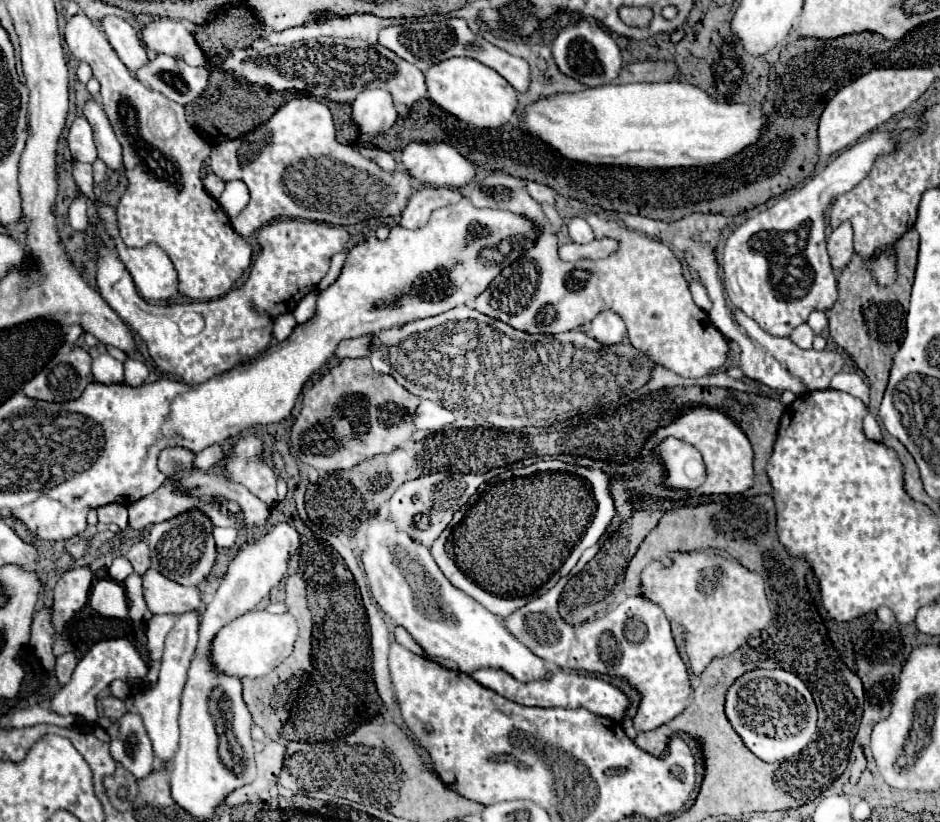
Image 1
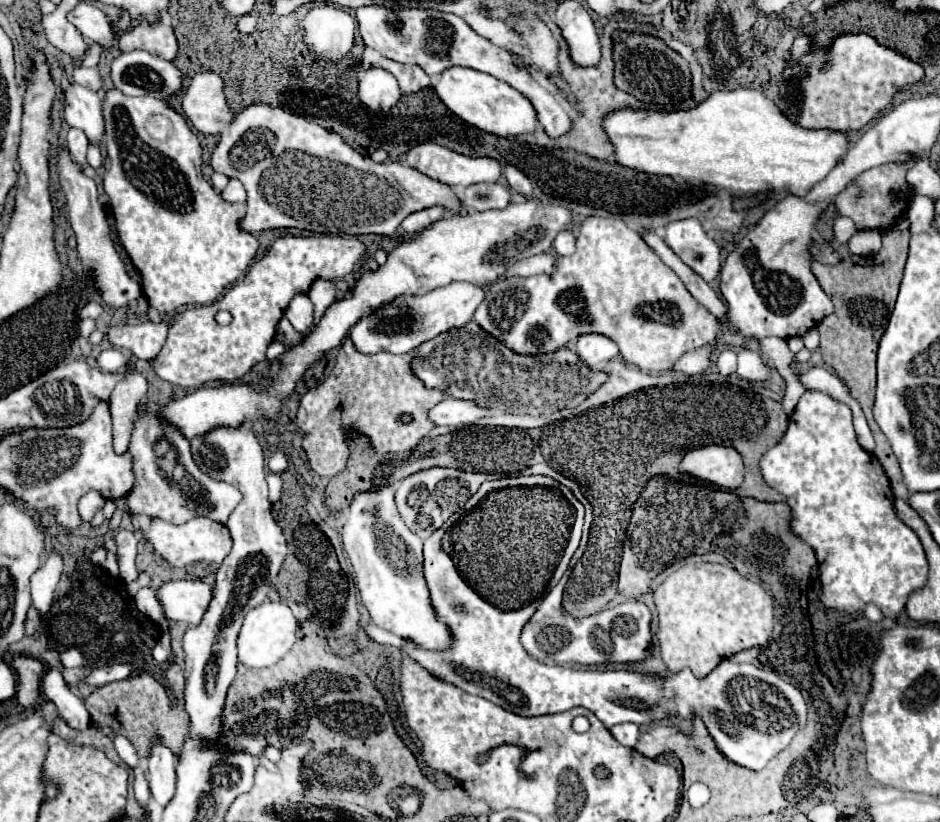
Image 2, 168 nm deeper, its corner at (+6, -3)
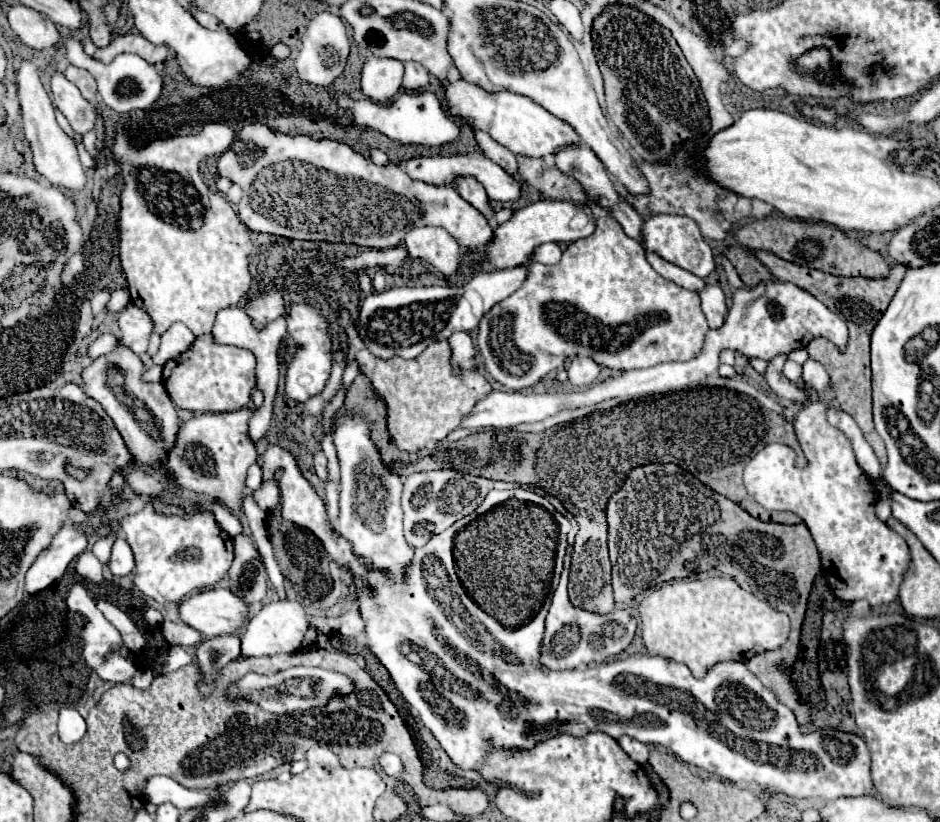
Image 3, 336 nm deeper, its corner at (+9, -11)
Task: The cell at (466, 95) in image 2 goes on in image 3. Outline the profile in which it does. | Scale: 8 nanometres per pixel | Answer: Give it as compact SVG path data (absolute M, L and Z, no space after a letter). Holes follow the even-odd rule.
M458 78L454 82L448 82L444 100L454 118L466 120L472 128L482 128L482 132L490 134L494 140L498 140L498 144L510 148L510 152L514 154L542 158L546 154L554 154L566 144L580 144L580 138L570 128L570 124L544 110L540 104L534 104L530 98L514 94L510 90L488 92L484 88L478 88L476 84L470 84L468 80Z

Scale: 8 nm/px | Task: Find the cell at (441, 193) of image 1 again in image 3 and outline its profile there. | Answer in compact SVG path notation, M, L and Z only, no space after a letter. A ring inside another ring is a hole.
M434 226L412 228L406 234L404 244L412 258L428 260L446 278L458 276L462 254L458 242L444 228Z

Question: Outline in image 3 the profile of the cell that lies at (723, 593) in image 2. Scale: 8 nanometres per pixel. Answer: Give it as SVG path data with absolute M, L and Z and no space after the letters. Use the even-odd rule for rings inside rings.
M726 576L666 582L644 596L638 610L648 654L686 664L694 678L706 676L718 662L746 662L754 654L780 648L790 632L786 614L770 608Z

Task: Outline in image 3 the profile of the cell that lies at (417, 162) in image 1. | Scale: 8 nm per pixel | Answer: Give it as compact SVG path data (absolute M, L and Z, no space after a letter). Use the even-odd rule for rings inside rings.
M466 154L466 156L418 156L418 158L410 158L406 162L406 174L414 180L422 180L426 184L432 186L456 186L456 180L462 176L474 176L488 192L490 200L498 200L498 202L514 202L520 196L520 180L506 174L498 164L494 164L490 158L482 156L482 154Z

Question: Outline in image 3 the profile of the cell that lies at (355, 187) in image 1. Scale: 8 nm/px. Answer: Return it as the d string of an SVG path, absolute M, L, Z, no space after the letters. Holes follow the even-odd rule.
M250 122L244 124L234 140L234 144L218 158L218 174L232 180L234 184L238 184L244 190L244 196L238 204L238 216L240 220L252 230L252 232L264 232L264 234L274 234L274 236L284 236L284 238L296 238L296 240L312 240L312 242L346 242L346 244L356 244L356 246L366 246L366 248L396 248L398 242L404 238L404 234L416 226L440 226L444 228L450 236L454 236L458 240L458 244L470 248L470 250L482 250L490 238L492 238L492 226L490 222L476 210L472 208L466 200L462 200L462 196L456 192L456 188L452 186L432 186L420 180L412 180L404 170L400 170L400 166L396 164L386 164L386 166L376 166L372 160L366 160L362 154L354 152L348 144L336 142L336 140L312 140L310 136L288 136L282 134L278 130L272 130L264 124L258 122Z

